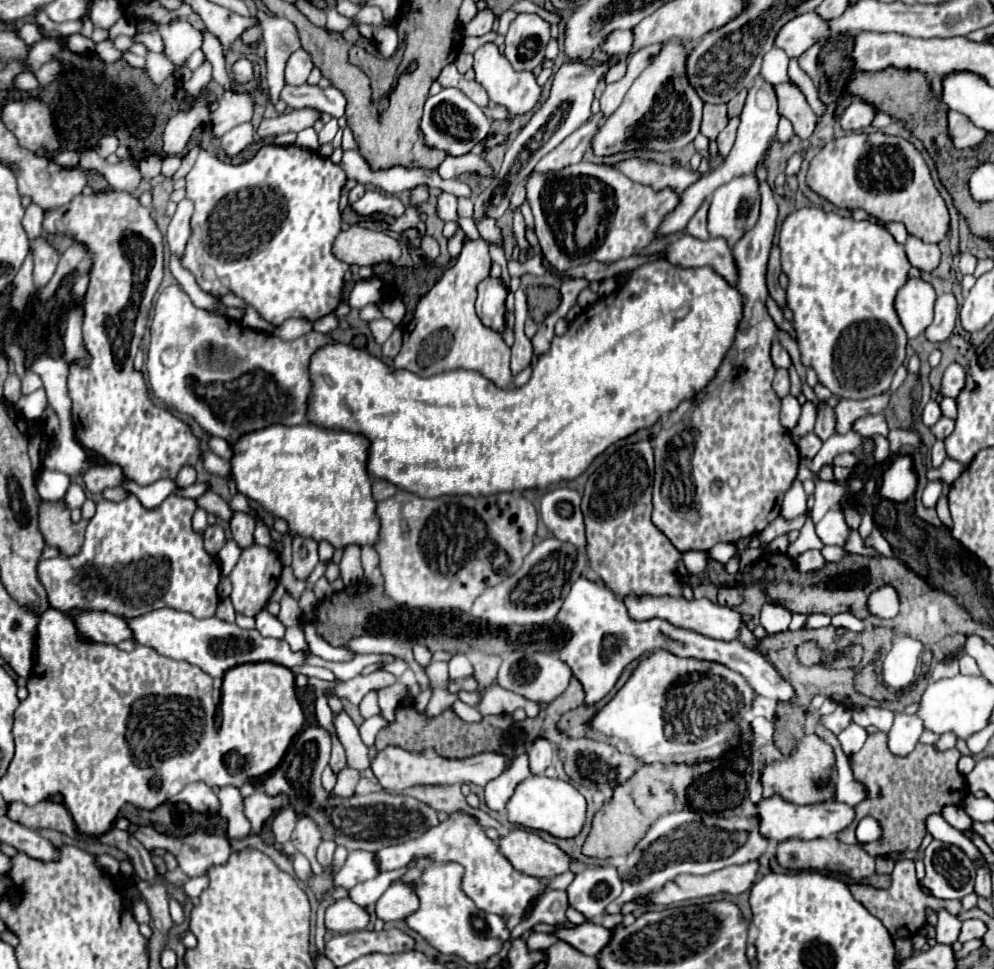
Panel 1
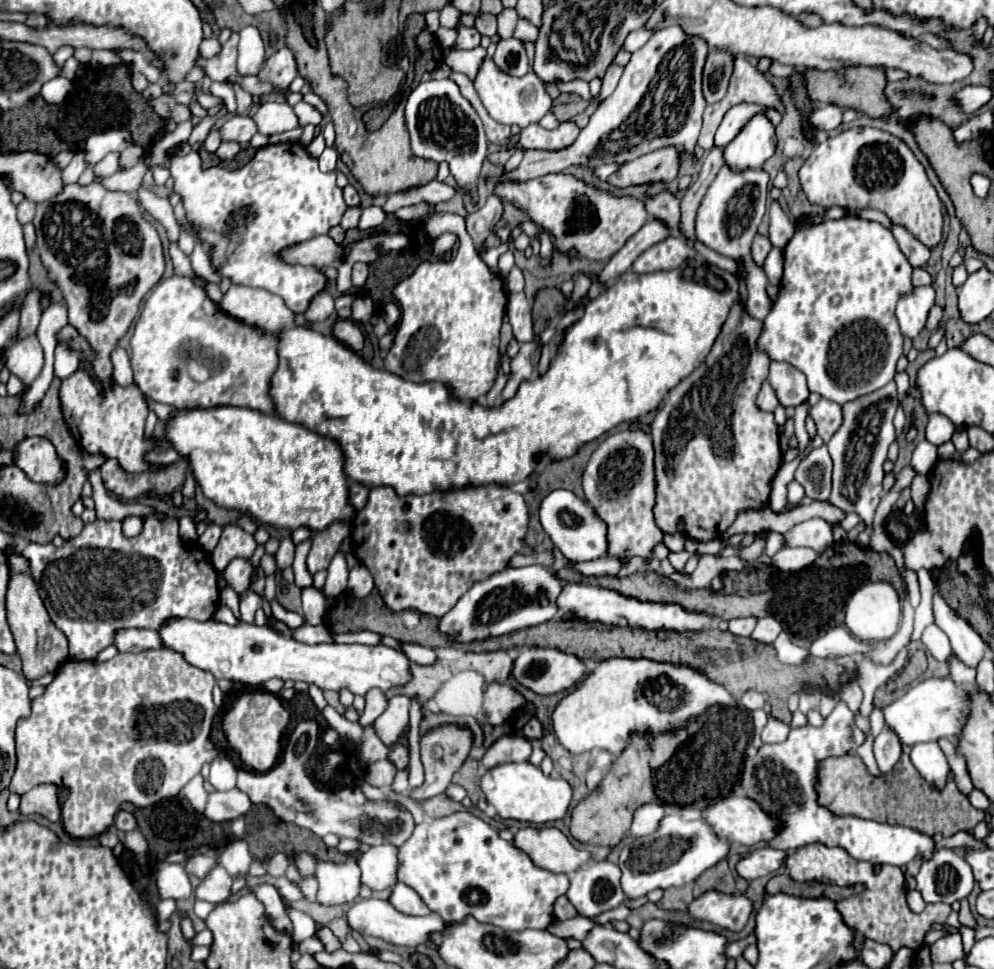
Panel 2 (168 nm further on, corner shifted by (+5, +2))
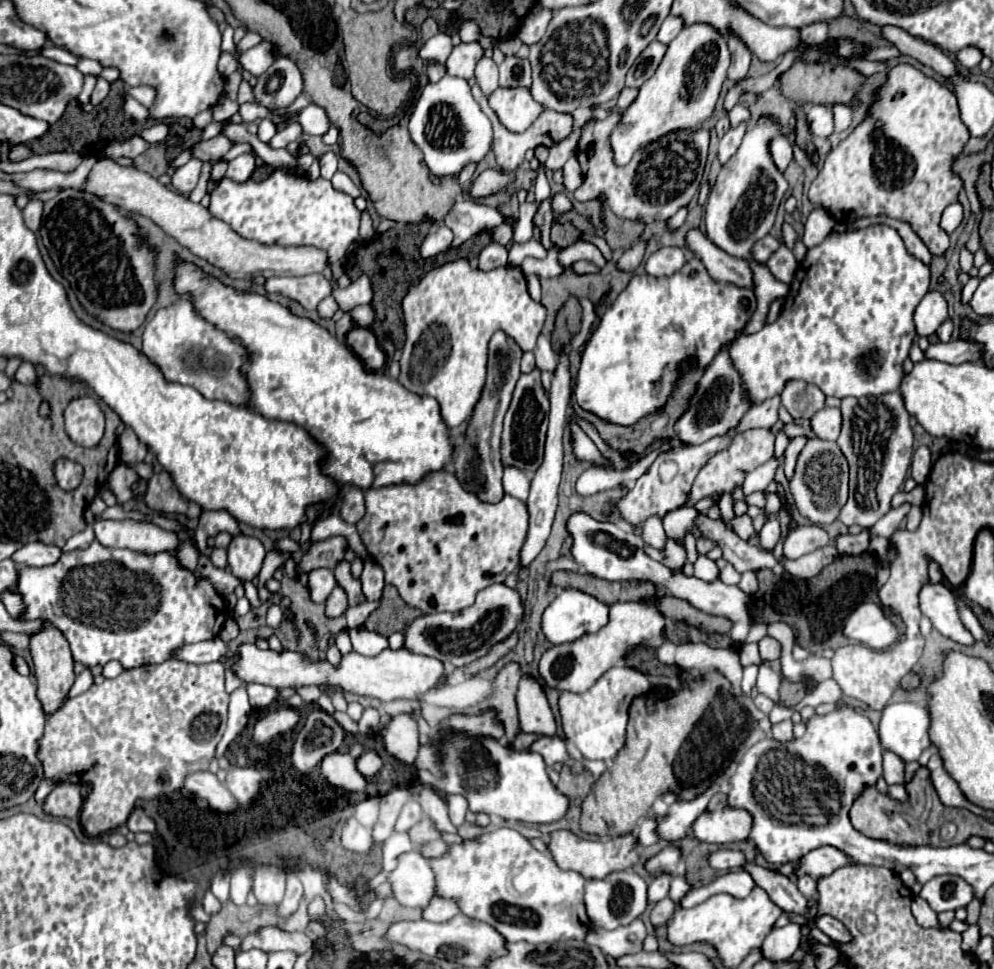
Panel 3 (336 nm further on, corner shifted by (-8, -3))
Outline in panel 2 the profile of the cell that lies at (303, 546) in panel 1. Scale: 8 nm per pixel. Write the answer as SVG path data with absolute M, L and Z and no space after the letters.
M310 587L302 589L302 607L304 607L304 619L310 625L322 625L326 621L326 607L324 607L324 595Z

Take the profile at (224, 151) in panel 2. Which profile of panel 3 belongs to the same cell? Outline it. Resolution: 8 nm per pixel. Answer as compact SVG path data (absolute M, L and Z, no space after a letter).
M241 154L229 162L225 176L231 180L237 180L237 182L243 182L251 176L253 170L255 170L255 156L253 154Z

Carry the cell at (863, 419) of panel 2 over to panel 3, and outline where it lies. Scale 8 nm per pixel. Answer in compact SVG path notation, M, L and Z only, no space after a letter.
M901 392L867 398L843 398L843 428L837 440L849 462L849 500L843 506L839 520L845 526L873 526L891 508L891 498L901 490L907 468L913 456L913 432L909 414L903 406Z

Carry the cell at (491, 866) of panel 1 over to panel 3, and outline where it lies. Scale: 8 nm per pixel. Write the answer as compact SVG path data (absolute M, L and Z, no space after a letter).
M499 828L479 838L467 838L459 844L449 844L447 852L429 858L435 872L435 894L441 898L457 900L459 910L479 922L495 926L505 940L527 940L531 944L553 944L557 940L583 940L591 928L583 904L583 876L577 872L561 870L551 856L537 852L527 838L511 828Z

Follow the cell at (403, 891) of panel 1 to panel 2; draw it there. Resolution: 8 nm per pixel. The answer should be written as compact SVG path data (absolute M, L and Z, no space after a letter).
M398 883L394 889L392 889L392 895L390 895L390 903L400 911L400 913L406 913L406 915L428 915L430 909L428 905L422 901L422 897L408 885L404 883Z

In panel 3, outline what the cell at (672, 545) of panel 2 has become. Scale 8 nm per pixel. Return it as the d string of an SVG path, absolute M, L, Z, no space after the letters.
M677 508L673 512L667 512L667 516L663 518L663 528L665 528L665 534L671 538L671 540L685 540L685 536L689 532L695 532L697 526L697 516L699 512L695 508Z

